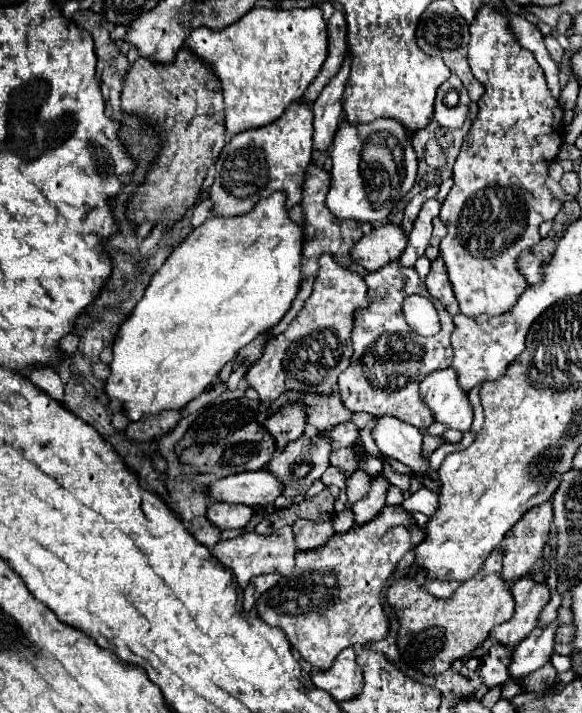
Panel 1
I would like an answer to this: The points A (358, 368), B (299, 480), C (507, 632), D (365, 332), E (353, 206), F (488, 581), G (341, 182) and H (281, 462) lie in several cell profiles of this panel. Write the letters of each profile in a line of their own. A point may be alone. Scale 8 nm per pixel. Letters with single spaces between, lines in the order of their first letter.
A D
B H
C
E G
F

